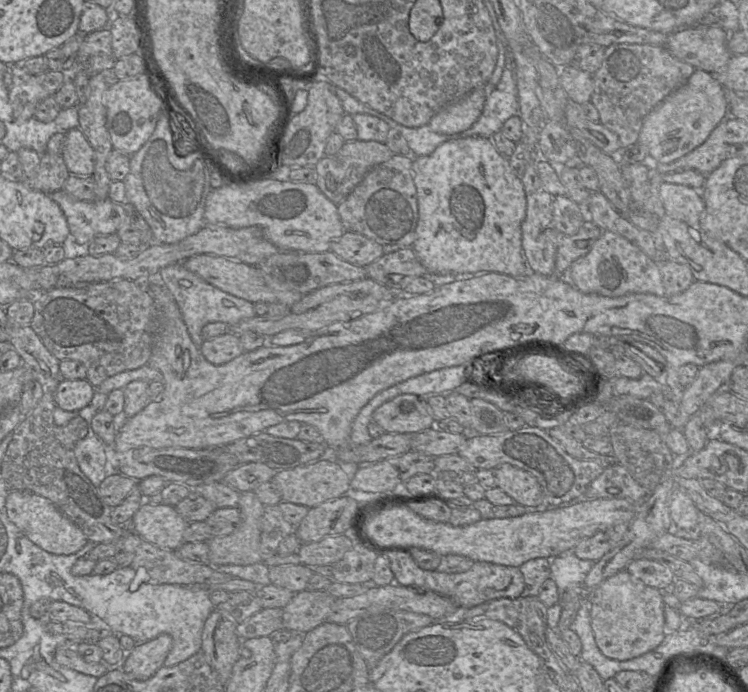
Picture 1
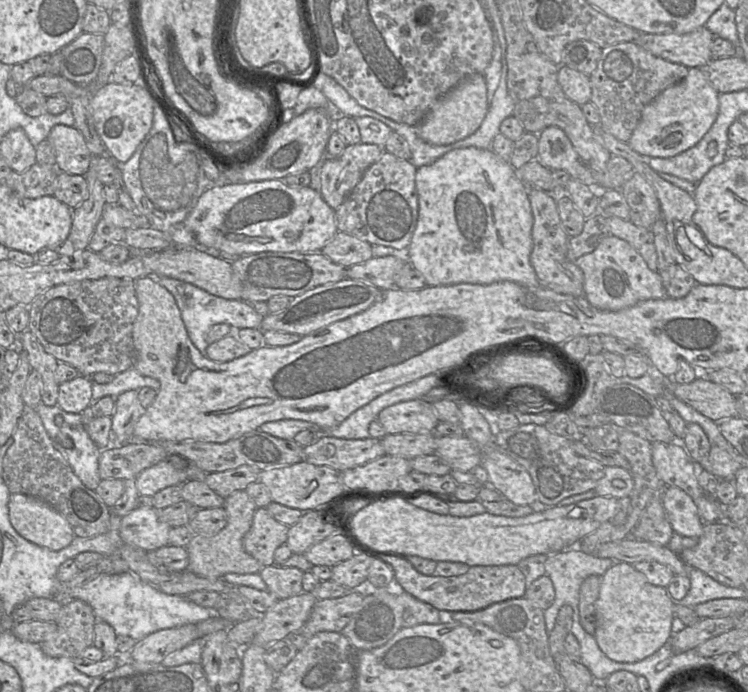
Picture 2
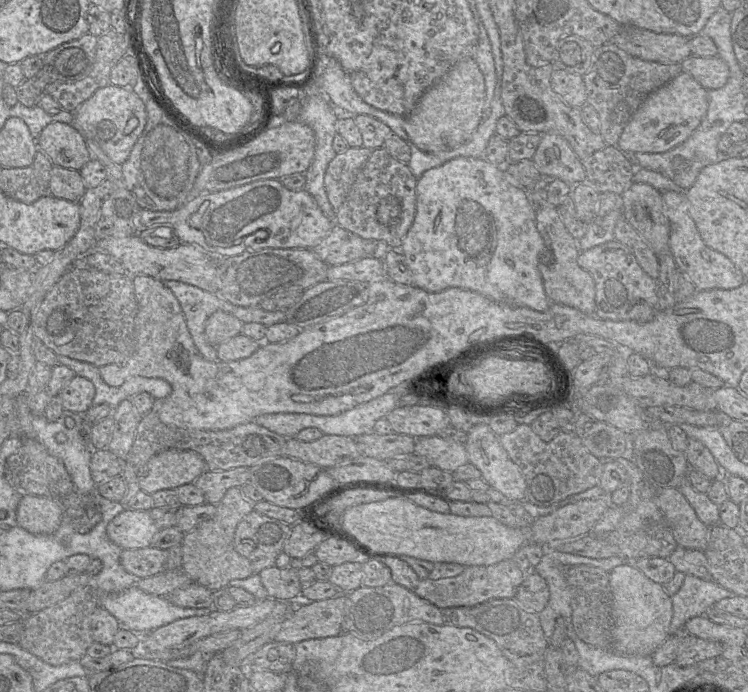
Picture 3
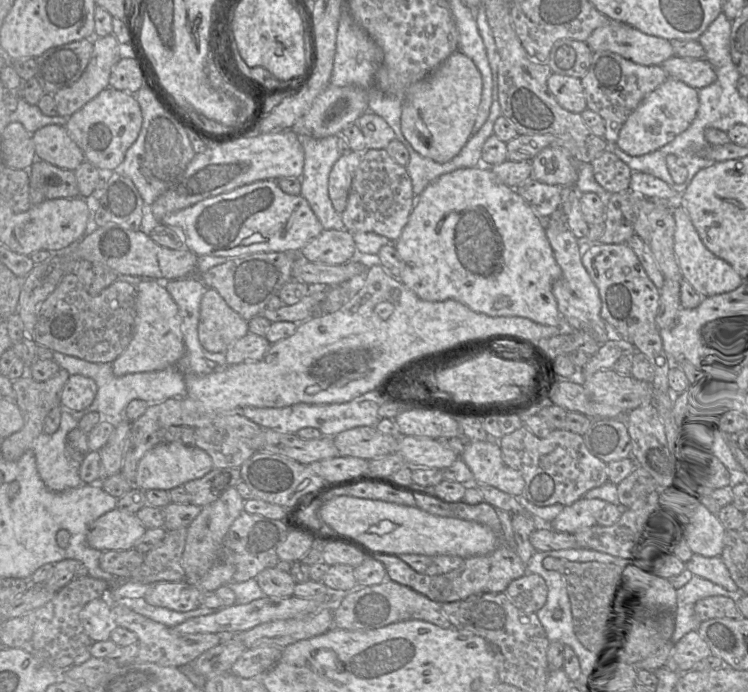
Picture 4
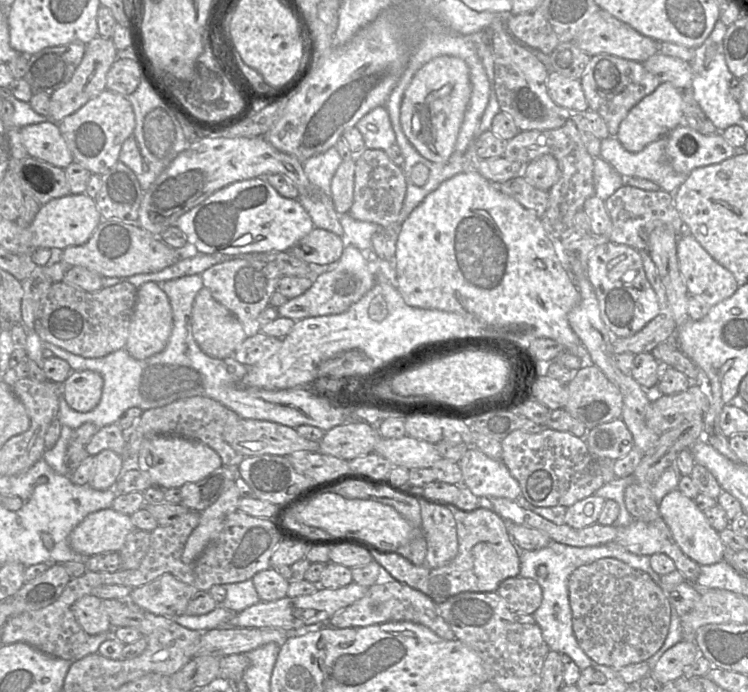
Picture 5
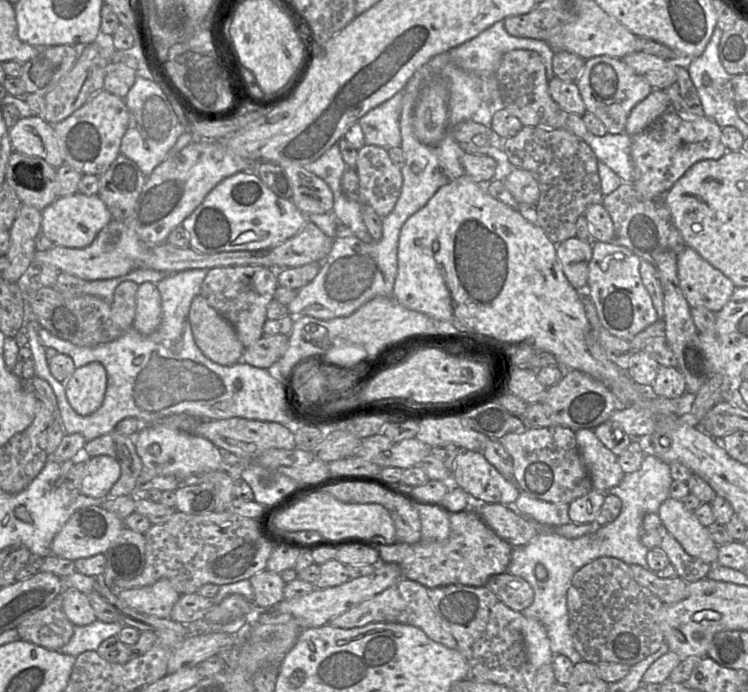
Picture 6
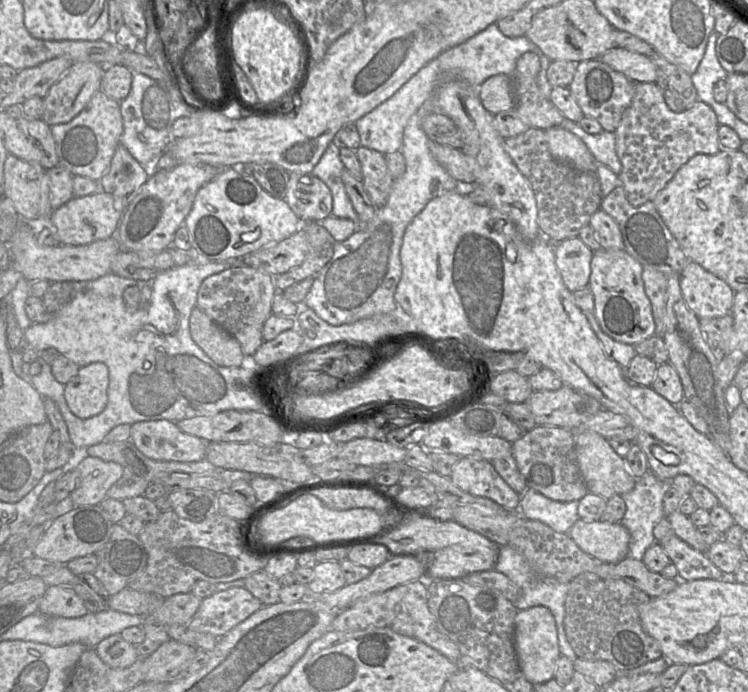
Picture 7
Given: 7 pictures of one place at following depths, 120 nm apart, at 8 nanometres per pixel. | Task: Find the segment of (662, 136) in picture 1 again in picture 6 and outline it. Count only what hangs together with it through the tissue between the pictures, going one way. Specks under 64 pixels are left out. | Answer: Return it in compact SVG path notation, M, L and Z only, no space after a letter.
M653 89L653 91L630 112L625 133L634 136L649 127L670 107L670 99L665 90Z

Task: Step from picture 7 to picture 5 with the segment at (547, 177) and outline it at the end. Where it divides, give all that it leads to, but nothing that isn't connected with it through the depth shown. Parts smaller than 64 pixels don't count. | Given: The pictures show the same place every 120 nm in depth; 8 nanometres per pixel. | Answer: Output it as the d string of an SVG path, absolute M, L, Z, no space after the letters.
M567 121L563 126L552 130L519 131L505 142L503 156L511 161L527 164L544 154L550 154L557 160L559 179L548 190L548 206L541 216L541 221L550 239L568 242L575 236L575 214L583 210L584 202L595 194L594 157L586 150L572 121Z

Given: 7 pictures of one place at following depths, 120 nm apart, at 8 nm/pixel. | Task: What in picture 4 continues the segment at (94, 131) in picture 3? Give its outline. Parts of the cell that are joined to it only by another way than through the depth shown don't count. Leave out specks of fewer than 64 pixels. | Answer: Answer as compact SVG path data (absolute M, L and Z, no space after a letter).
M109 86L69 116L65 127L82 150L85 160L103 173L109 173L119 170L126 151L139 135L142 122L141 108L135 96Z

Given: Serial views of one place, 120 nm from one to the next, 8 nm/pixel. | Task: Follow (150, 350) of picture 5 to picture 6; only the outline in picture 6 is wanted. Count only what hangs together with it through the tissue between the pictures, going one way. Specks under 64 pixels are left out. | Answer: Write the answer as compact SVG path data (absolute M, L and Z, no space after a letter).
M144 282L136 293L136 311L133 328L143 335L152 334L162 320L162 301L157 285Z

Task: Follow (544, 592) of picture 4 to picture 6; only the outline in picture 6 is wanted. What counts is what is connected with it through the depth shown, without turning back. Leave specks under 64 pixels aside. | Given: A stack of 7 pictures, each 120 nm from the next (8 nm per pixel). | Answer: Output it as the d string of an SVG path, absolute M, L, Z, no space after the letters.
M508 572L491 576L486 582L486 587L506 606L518 612L528 608L534 600L534 591L530 584Z

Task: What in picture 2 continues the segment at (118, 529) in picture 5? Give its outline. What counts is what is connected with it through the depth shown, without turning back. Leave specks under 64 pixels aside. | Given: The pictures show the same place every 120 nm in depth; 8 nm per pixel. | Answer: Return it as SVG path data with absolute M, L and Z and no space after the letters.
M135 508L121 518L120 537L124 544L142 549L146 552L157 550L169 545L171 526L162 521L159 512L154 508Z

